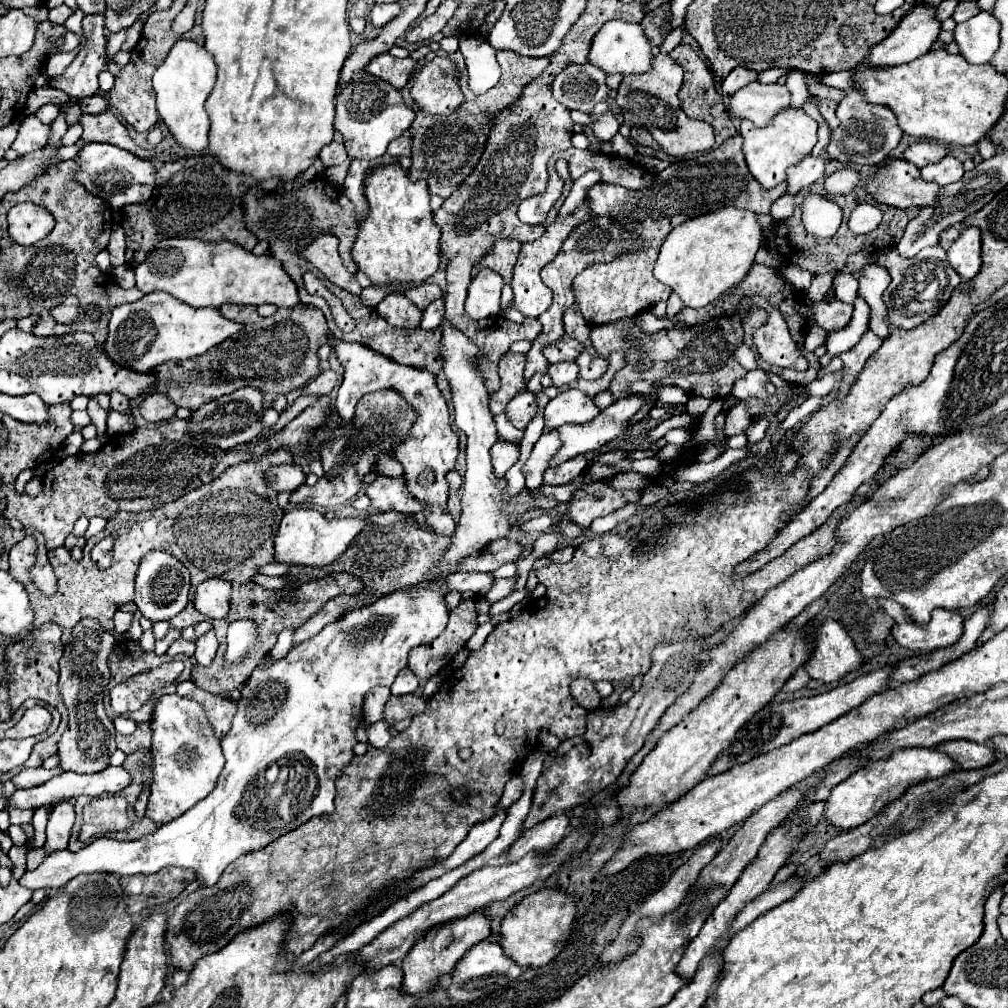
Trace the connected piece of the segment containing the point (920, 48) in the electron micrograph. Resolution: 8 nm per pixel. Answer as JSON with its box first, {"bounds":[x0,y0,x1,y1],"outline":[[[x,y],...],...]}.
{"bounds":[866,4,942,66],"outline":[[[916,4],[914,10],[898,24],[898,28],[870,50],[866,58],[872,66],[894,66],[912,62],[926,54],[938,40],[942,22],[936,18],[936,8]]]}

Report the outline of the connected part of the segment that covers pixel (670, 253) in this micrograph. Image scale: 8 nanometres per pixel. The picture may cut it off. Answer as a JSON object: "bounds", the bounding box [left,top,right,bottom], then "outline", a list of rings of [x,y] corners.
{"bounds":[654,208,762,308],"outline":[[[722,208],[676,226],[664,240],[654,266],[654,276],[680,296],[684,306],[702,308],[730,286],[744,280],[762,242],[758,214],[740,208]]]}

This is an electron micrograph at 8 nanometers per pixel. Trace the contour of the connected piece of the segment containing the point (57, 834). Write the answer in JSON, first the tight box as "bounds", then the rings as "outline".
{"bounds":[44,802,74,856],"outline":[[[70,802],[56,804],[48,818],[48,828],[46,828],[46,836],[48,836],[44,844],[46,856],[56,850],[64,850],[68,846],[72,824],[74,824],[74,806]]]}

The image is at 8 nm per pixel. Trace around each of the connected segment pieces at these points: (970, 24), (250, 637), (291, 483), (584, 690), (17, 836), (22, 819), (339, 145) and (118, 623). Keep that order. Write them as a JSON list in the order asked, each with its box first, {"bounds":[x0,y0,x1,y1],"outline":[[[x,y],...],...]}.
[{"bounds":[954,12,1000,64],"outline":[[[980,12],[954,30],[960,54],[972,64],[988,64],[1000,44],[1000,22],[990,12]]]},{"bounds":[226,620,256,664],"outline":[[[234,620],[228,626],[228,648],[226,648],[226,662],[234,664],[246,658],[250,652],[250,644],[256,638],[256,626],[250,620]]]},{"bounds":[266,462,306,492],"outline":[[[292,462],[284,466],[272,466],[266,474],[266,480],[278,492],[294,492],[298,486],[306,482],[306,474],[296,462]]]},{"bounds":[572,678,600,710],"outline":[[[578,678],[578,680],[574,680],[572,682],[572,696],[574,696],[574,700],[582,706],[582,708],[586,708],[586,710],[594,710],[594,708],[598,708],[600,706],[600,696],[598,696],[598,692],[594,690],[594,682],[590,682],[590,680],[586,680],[586,678]]]},{"bounds":[8,826,28,846],"outline":[[[10,826],[8,834],[10,834],[14,846],[26,846],[28,844],[28,836],[26,836],[26,832],[20,826]]]},{"bounds":[8,808,32,824],"outline":[[[14,808],[14,810],[8,810],[10,814],[10,824],[26,824],[32,820],[32,810],[20,810],[20,808]]]},{"bounds":[320,134,346,168],"outline":[[[334,134],[334,140],[324,146],[324,150],[320,152],[320,160],[322,160],[322,166],[324,168],[330,168],[330,166],[338,166],[341,162],[344,162],[344,152],[346,152],[343,137],[341,134]]]},{"bounds":[114,610,132,634],"outline":[[[118,610],[118,612],[114,614],[114,630],[116,630],[118,634],[124,634],[124,632],[128,630],[130,622],[132,622],[132,614],[130,614],[130,612]]]}]

